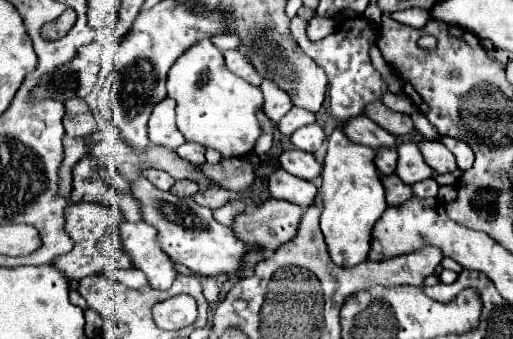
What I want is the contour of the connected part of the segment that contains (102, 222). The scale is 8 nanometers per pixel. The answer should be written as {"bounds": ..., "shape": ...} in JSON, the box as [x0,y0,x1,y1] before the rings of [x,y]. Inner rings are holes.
{"bounds":[51,203,131,280],"shape":[[[71,203],[71,207],[65,211],[65,231],[75,241],[75,247],[51,261],[51,265],[61,271],[63,275],[73,280],[81,280],[96,272],[115,271],[115,269],[127,269],[131,267],[129,257],[121,249],[121,239],[117,237],[117,225],[123,221],[121,211],[117,207],[107,209],[93,203]]]}

